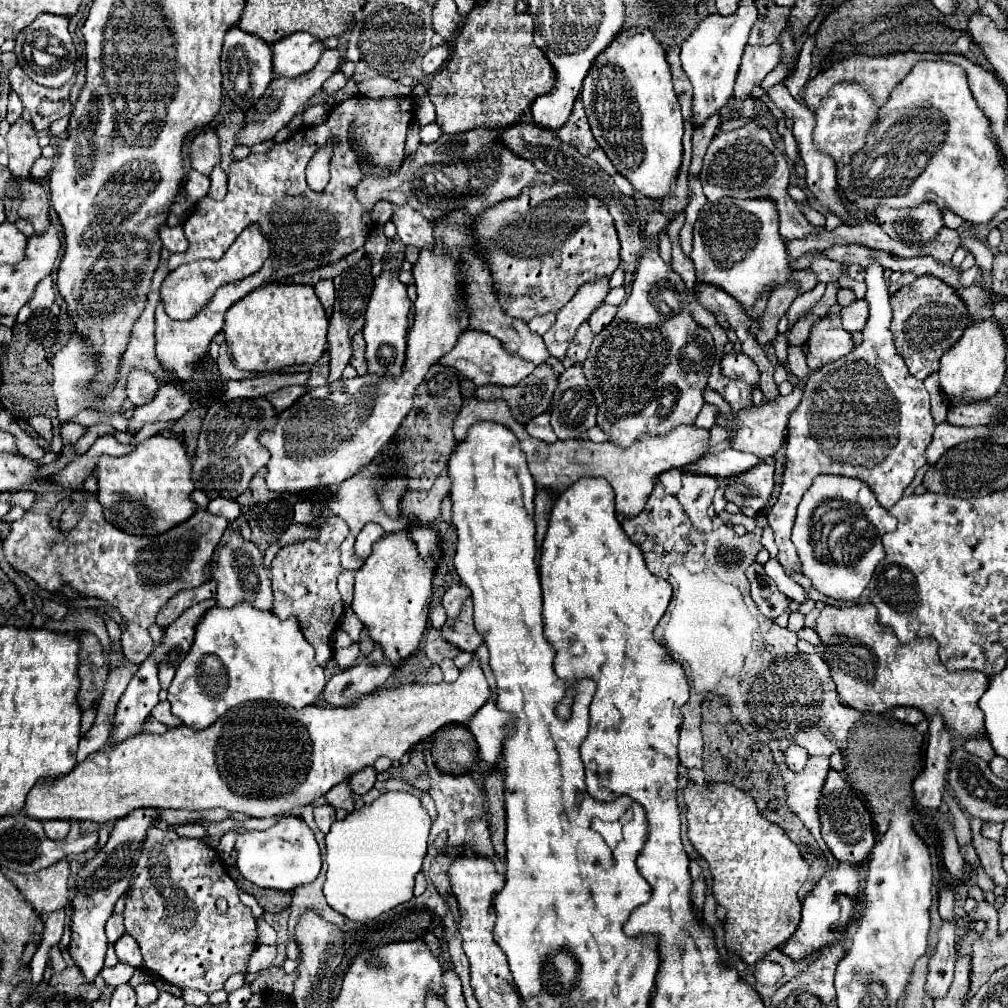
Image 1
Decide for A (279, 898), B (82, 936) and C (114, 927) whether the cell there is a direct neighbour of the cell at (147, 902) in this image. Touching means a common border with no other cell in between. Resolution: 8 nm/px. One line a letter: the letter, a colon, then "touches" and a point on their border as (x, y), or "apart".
A: touches (235, 882)
B: touches (140, 856)
C: touches (123, 922)

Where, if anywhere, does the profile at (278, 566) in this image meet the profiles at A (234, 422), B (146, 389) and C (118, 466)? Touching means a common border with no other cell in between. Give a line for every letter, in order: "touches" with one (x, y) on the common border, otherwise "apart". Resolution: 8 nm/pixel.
A: apart
B: apart
C: apart

